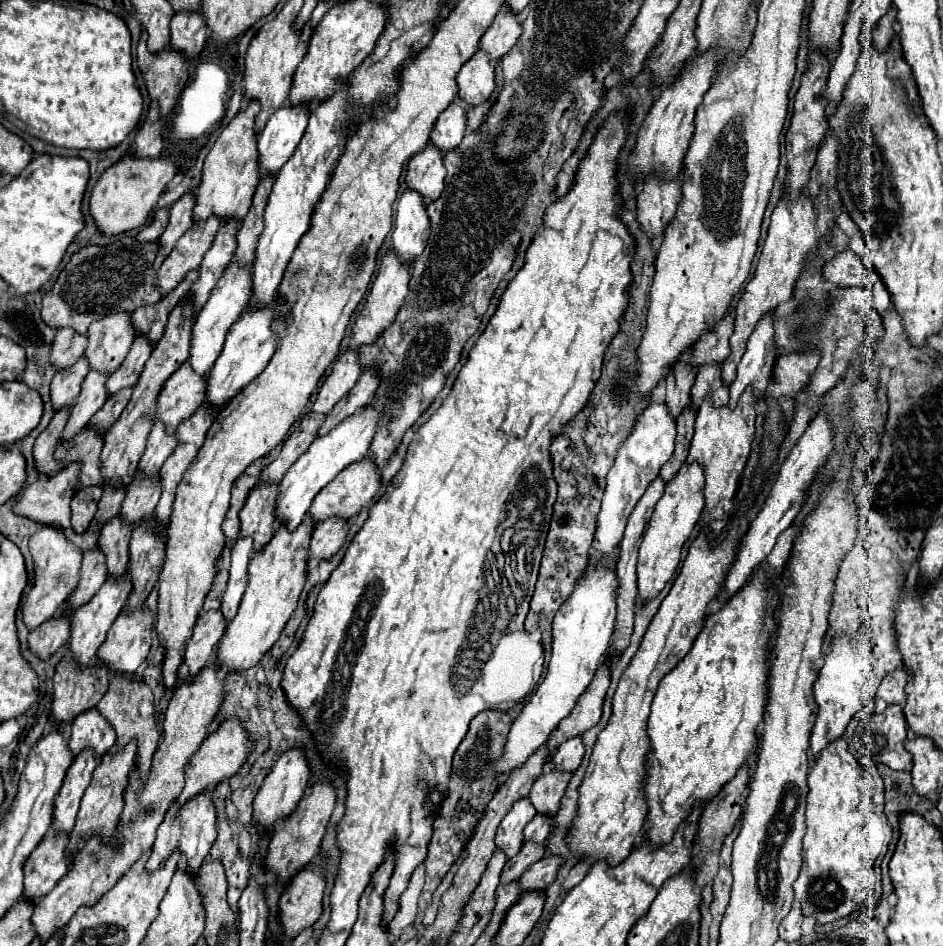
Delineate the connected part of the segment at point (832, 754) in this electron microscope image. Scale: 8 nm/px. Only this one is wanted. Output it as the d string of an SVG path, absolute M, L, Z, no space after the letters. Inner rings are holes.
M843 738L835 740L821 752L815 760L815 766L807 778L809 794L807 794L807 832L803 836L803 866L799 878L795 882L795 900L799 900L803 916L813 916L819 924L831 924L839 918L849 916L853 910L859 910L867 898L875 892L875 858L881 854L885 842L889 842L889 824L879 818L871 806L871 790L867 780L863 778L863 766L851 756L847 750L847 742Z

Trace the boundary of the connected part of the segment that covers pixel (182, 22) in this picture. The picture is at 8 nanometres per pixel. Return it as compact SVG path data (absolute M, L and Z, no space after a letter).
M183 10L171 22L171 48L183 52L187 58L197 56L207 40L207 20L201 10Z

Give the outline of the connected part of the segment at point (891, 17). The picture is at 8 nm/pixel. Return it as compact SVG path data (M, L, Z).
M895 6L889 8L889 12L877 22L877 26L873 28L873 42L877 50L887 50L887 46L893 42L893 38L897 36L895 32L895 22L897 22L897 10Z

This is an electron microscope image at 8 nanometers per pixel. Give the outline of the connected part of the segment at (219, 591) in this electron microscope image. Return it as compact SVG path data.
M227 568L219 570L217 576L215 576L215 580L213 580L211 592L209 592L209 596L205 598L205 606L203 606L203 610L213 610L213 608L217 610L217 608L221 606L221 598L223 598L227 580L229 580L229 572L227 572Z

